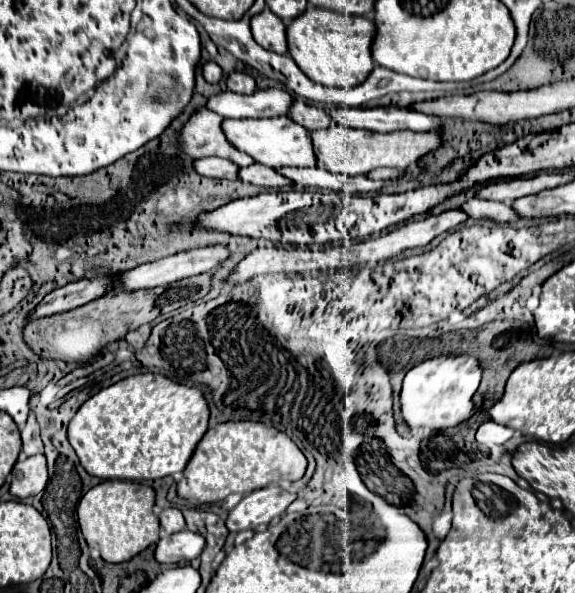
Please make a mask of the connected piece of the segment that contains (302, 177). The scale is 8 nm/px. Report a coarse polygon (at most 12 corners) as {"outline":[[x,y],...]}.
{"outline":[[282,167],[278,173],[302,187],[334,189],[326,169]]}

